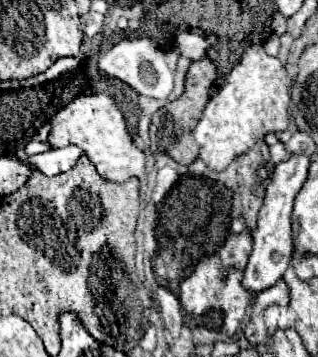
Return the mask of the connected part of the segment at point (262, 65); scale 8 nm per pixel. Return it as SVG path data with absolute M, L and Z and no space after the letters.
M260 44L248 46L244 50L240 62L232 68L230 76L226 78L226 84L210 98L202 120L194 128L194 138L200 146L200 158L204 160L204 164L214 172L222 172L222 170L228 168L228 164L236 156L246 154L266 134L284 132L290 124L290 112L288 112L288 108L290 108L290 86L292 86L292 78L286 72L284 64L276 56L270 56L264 50L264 46L260 46Z

